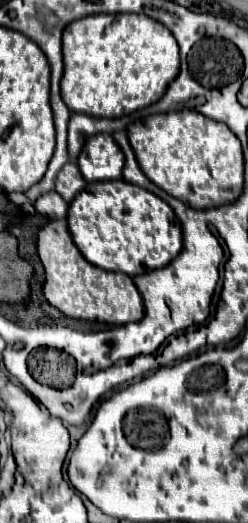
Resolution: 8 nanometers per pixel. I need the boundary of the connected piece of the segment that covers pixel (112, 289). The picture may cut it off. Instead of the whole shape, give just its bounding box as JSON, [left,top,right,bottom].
[38,220,144,324]

